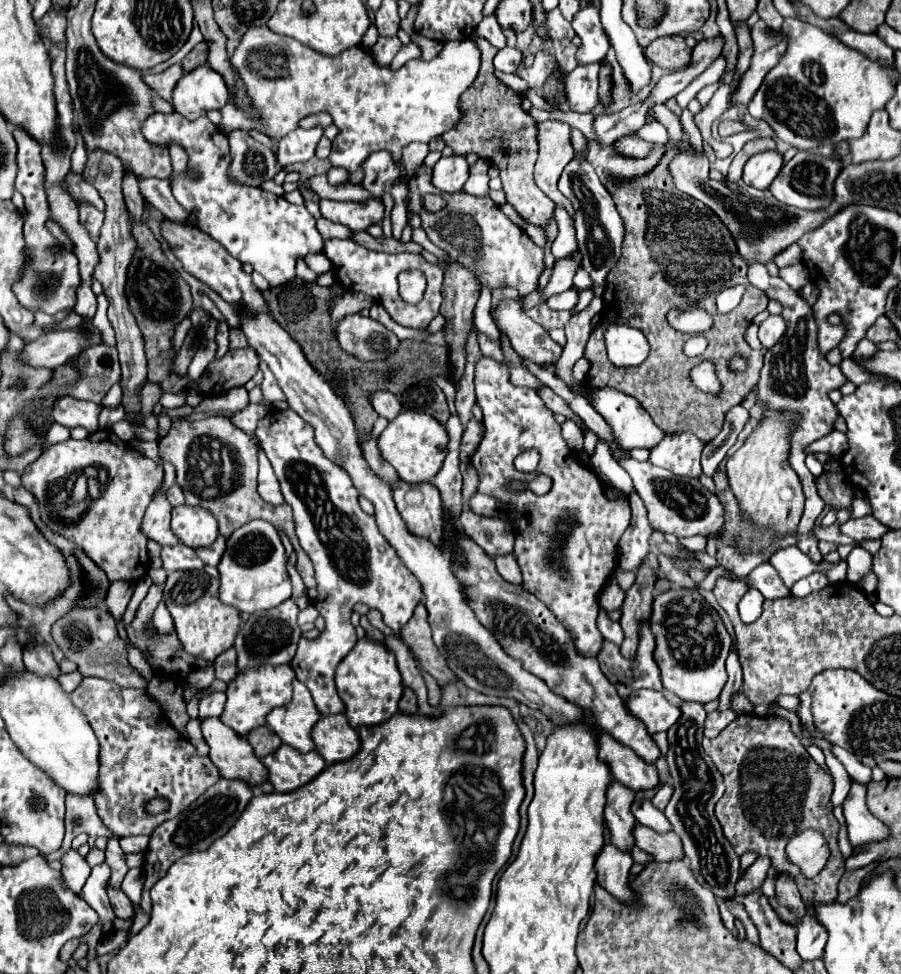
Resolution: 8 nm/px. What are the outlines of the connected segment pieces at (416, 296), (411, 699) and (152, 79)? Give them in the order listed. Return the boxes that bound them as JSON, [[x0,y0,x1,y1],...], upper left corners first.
[[399,270,425,304],[399,688,417,714],[143,64,183,102]]

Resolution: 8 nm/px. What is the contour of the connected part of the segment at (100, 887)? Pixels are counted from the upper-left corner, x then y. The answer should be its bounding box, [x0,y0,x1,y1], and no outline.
[81,862,115,936]

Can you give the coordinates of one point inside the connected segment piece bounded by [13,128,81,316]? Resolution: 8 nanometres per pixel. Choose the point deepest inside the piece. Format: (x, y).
(49, 283)

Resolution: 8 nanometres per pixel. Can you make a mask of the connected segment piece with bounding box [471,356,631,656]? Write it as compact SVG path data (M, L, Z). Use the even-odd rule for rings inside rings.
M481 358L477 362L475 370L475 390L477 390L477 404L483 410L483 426L485 436L477 448L477 452L471 458L473 468L479 474L479 486L477 490L483 494L489 494L505 504L505 512L513 524L515 532L515 556L519 562L519 568L523 572L523 586L525 590L533 592L555 616L557 620L567 628L571 634L577 652L583 656L597 656L603 636L599 636L597 630L597 614L599 614L599 590L605 586L609 574L613 572L617 564L617 542L621 534L627 530L627 524L631 520L631 508L627 496L617 490L617 498L607 498L605 484L601 478L587 468L579 458L577 452L573 452L567 442L561 436L561 426L555 422L553 412L543 404L543 400L537 396L531 388L513 388L509 384L509 372L503 362L497 362L493 358ZM527 448L537 448L541 452L541 462L535 472L523 474L517 472L513 466L513 460L517 454L521 454ZM539 474L545 474L553 480L551 492L537 496L531 490L525 492L509 492L505 484L509 480L525 480L531 482Z

